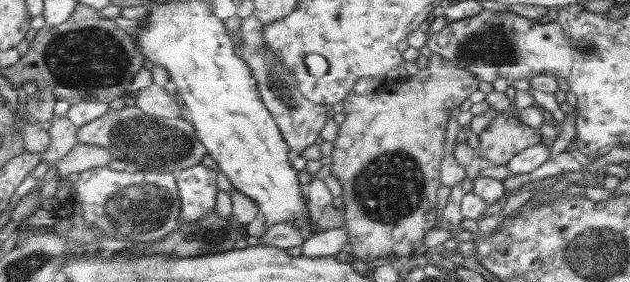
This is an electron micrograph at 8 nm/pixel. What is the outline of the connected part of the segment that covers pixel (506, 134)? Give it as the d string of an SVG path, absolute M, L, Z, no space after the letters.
M510 113L492 118L477 138L479 148L475 153L489 167L505 165L521 150L541 142L538 128L527 126Z

